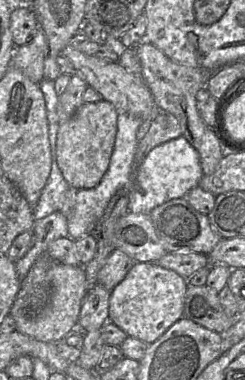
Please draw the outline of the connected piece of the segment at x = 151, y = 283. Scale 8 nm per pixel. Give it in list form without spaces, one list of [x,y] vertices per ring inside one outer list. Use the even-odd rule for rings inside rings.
[[[135,262],[125,278],[110,291],[109,317],[128,336],[151,344],[183,317],[187,280],[155,262]]]

